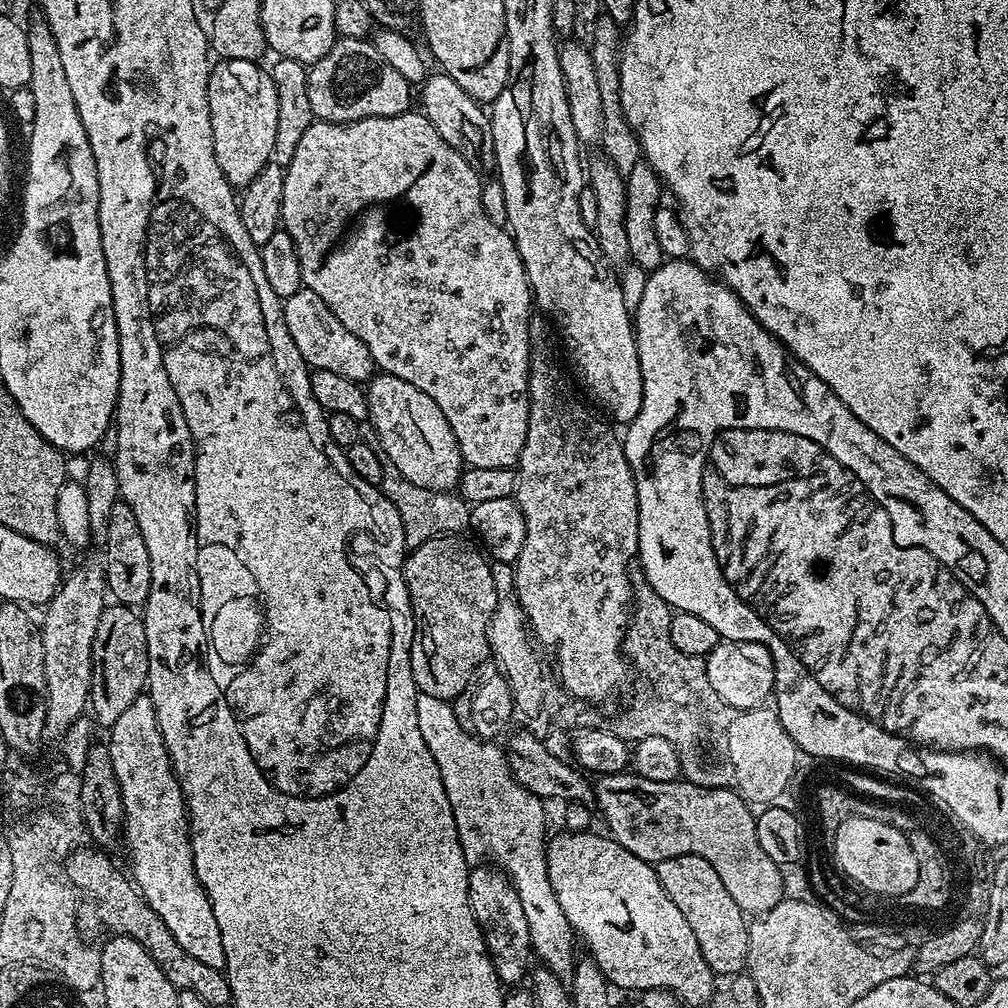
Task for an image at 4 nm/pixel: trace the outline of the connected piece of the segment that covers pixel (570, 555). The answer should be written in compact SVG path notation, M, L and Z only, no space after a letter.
M533 319L530 326L530 338L532 339L532 353L528 363L528 405L530 406L530 422L526 430L526 446L522 446L520 462L514 471L516 474L516 491L514 499L518 507L521 508L525 516L526 536L525 544L521 553L518 554L514 569L516 573L510 577L514 585L516 600L524 612L527 623L530 625L530 632L537 641L549 640L556 644L556 668L560 671L560 680L564 683L563 691L569 697L580 702L592 702L588 700L608 700L612 696L612 691L624 680L624 664L626 668L626 657L622 651L624 647L624 637L630 623L630 609L634 604L634 584L628 581L628 567L633 567L634 557L638 550L638 490L634 482L634 474L626 462L624 446L619 435L615 436L578 397L572 393L570 385L564 381L564 372L560 369L560 364L556 361L556 356L552 353L552 344L548 341L550 324L547 319Z

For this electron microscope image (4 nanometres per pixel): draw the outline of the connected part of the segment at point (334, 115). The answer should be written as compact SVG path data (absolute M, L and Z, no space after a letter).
M337 39L323 58L308 68L310 110L316 120L349 124L362 118L390 118L409 111L414 104L414 88L382 54L371 39Z

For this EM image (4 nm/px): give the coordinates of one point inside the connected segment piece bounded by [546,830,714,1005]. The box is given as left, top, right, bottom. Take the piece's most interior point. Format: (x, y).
(613, 900)

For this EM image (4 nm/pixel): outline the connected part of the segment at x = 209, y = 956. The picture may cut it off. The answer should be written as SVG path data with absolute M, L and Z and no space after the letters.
M147 694L134 698L134 702L130 702L130 706L122 713L122 718L114 722L109 736L112 737L107 737L106 740L108 753L110 762L114 762L114 774L118 774L124 807L122 840L125 845L128 843L128 864L132 867L130 879L144 901L152 907L154 914L158 914L158 918L162 918L162 922L170 928L178 946L182 946L186 954L198 958L199 962L204 962L207 966L223 969L222 934L218 934L218 921L214 918L210 898L194 870L192 837L188 831L188 805L176 771L172 769L172 759L168 757L168 747L160 733L151 698Z

